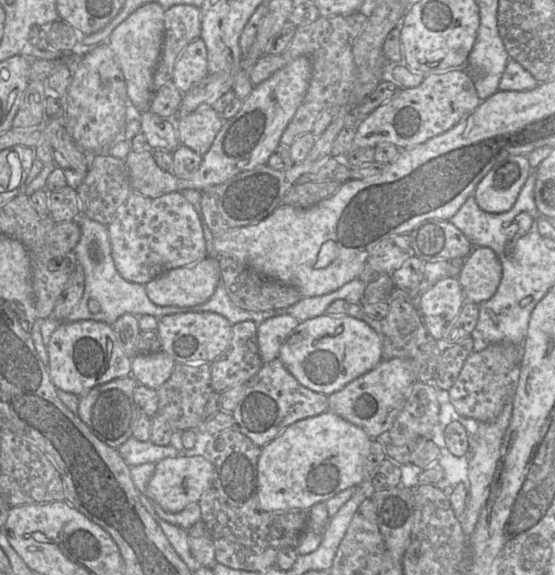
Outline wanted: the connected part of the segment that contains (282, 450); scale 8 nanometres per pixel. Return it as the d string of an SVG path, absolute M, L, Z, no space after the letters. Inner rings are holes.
M331 411L301 419L285 428L277 437L261 447L257 463L258 502L265 511L304 510L325 502L340 491L366 480L365 462L372 438L359 426Z

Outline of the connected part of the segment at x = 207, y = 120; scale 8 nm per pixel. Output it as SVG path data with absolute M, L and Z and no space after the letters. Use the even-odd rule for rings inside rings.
M201 105L195 111L177 119L180 145L203 156L210 149L223 122L221 115L210 105Z

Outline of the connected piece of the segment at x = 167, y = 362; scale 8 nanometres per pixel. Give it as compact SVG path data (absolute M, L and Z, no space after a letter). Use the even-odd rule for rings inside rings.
M162 350L136 354L131 358L131 376L140 385L159 388L171 375L176 362Z

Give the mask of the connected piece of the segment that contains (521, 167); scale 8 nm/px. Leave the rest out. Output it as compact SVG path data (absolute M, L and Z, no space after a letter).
M513 155L496 163L477 184L473 196L481 210L507 212L533 171L527 155Z

